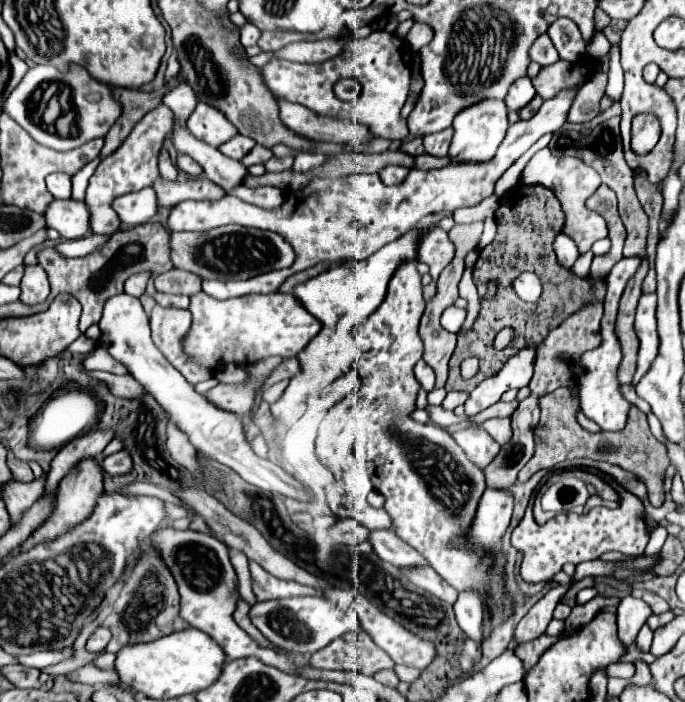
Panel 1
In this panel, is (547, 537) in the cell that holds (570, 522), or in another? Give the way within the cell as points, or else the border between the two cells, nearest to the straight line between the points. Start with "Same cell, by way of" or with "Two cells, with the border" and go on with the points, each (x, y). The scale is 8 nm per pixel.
Same cell, by way of (570, 523), (556, 527)

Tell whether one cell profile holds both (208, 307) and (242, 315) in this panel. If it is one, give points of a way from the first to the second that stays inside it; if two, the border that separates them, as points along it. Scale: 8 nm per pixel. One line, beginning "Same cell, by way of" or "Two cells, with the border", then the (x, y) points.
Same cell, by way of (225, 317)

